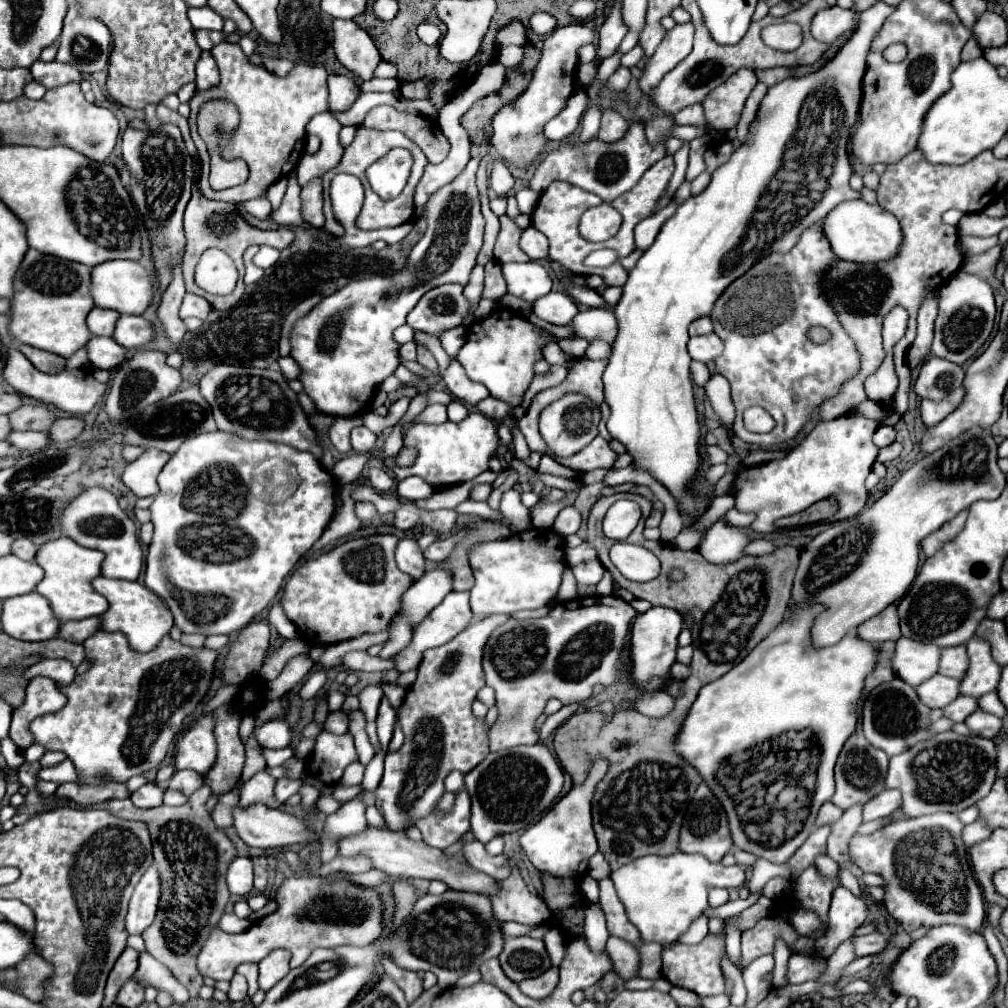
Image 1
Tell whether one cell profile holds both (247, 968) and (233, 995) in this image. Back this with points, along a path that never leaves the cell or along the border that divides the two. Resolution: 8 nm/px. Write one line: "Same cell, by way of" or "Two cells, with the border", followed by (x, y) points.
Two cells, with the border (236, 974), (244, 976), (245, 980), (247, 980), (247, 984), (249, 987), (249, 989), (247, 990), (248, 997)

